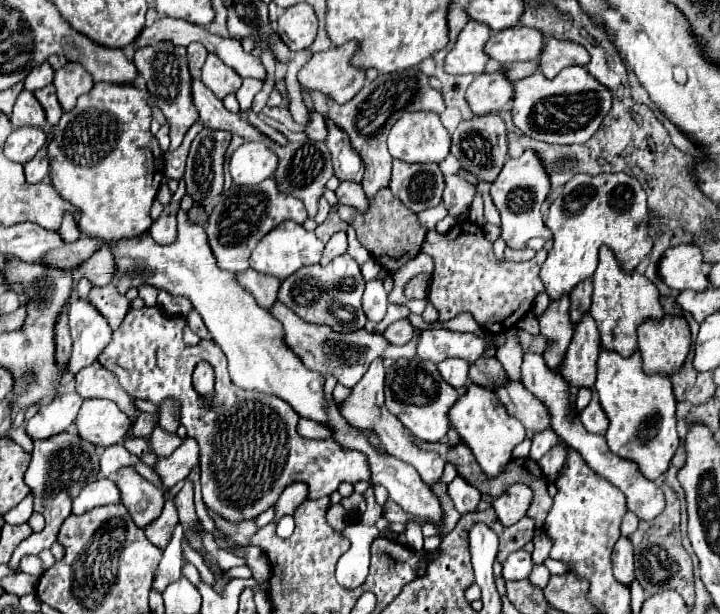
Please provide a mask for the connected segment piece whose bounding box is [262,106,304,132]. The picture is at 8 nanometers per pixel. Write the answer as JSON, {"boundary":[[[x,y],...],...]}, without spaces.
{"boundary":[[[264,106],[264,110],[262,110],[266,116],[270,116],[270,118],[274,118],[274,120],[278,120],[278,122],[282,122],[286,128],[290,128],[292,132],[304,132],[304,126],[300,126],[300,124],[296,124],[294,120],[292,120],[292,116],[290,116],[290,110],[286,110],[286,106],[282,106],[282,108],[270,108],[270,106]]]}

